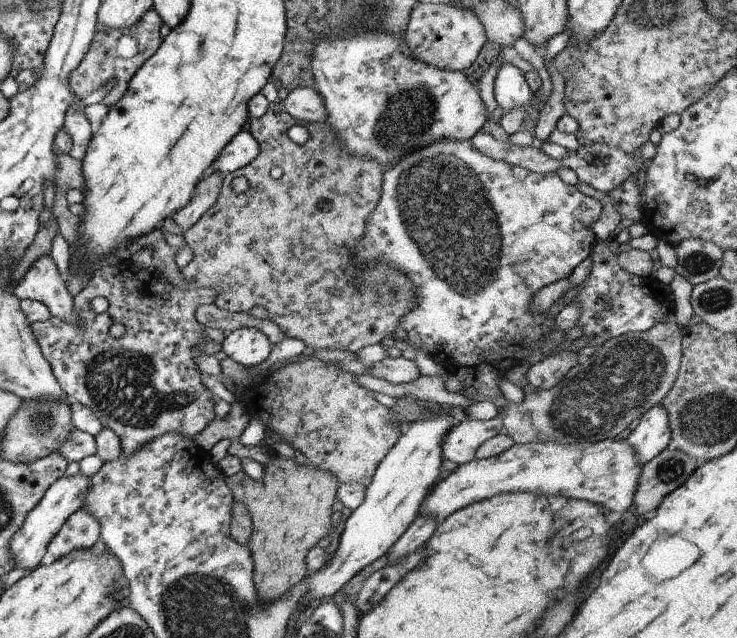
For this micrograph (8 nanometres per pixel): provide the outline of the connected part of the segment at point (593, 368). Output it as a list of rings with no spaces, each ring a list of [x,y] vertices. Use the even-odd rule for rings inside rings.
[[[672,315],[665,322],[651,326],[643,332],[631,331],[619,336],[608,338],[590,356],[581,356],[579,361],[569,369],[569,372],[551,388],[541,390],[531,388],[527,384],[525,374],[530,367],[528,363],[511,368],[505,378],[523,391],[524,397],[520,404],[509,403],[499,409],[502,431],[513,444],[547,441],[559,444],[575,444],[597,442],[603,439],[615,438],[625,430],[630,422],[637,422],[643,412],[660,404],[662,398],[669,392],[679,364],[681,364],[681,331]]]

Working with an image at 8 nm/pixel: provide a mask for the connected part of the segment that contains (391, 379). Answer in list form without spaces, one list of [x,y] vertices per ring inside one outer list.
[[[385,357],[369,365],[369,375],[389,384],[403,384],[415,380],[420,374],[415,362],[403,357]]]

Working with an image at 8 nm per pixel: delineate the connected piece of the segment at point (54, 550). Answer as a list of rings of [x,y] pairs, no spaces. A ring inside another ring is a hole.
[[[80,507],[69,515],[47,543],[43,562],[48,565],[57,561],[57,558],[69,554],[71,550],[89,549],[99,535],[99,524],[95,518]]]

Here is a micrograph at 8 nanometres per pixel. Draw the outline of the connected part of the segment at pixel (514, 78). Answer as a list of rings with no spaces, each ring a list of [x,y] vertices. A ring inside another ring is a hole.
[[[504,62],[498,68],[493,81],[493,96],[502,114],[513,108],[523,108],[526,115],[531,112],[529,100],[532,94],[524,76],[524,72],[510,62]]]

